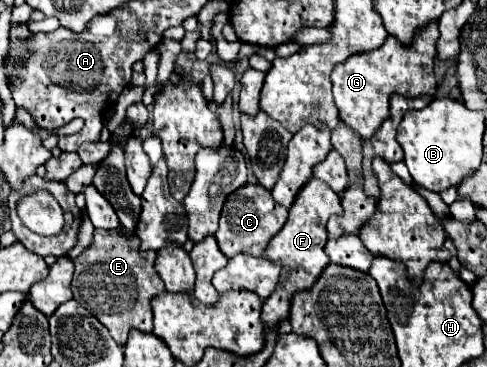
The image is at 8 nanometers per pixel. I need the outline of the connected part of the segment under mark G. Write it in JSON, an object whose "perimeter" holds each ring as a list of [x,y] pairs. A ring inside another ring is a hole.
{"perimeter":[[[432,22],[428,24],[428,28],[418,32],[410,46],[402,46],[396,38],[388,36],[380,48],[368,54],[354,54],[352,58],[348,58],[348,62],[336,66],[336,70],[332,72],[332,94],[340,110],[340,120],[362,140],[370,140],[382,126],[382,122],[390,116],[388,108],[392,94],[400,94],[404,98],[434,96],[438,84],[432,68],[438,36],[438,24]]]}

